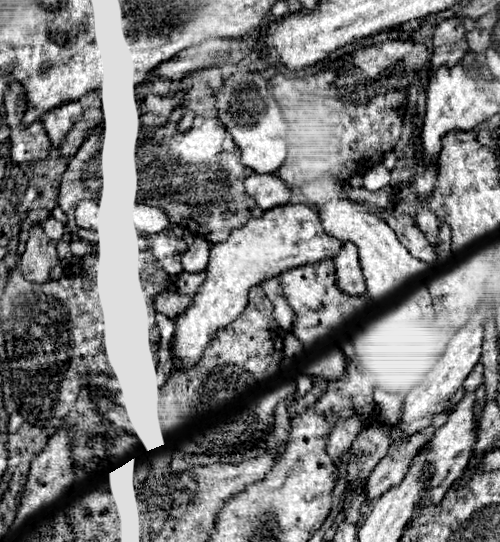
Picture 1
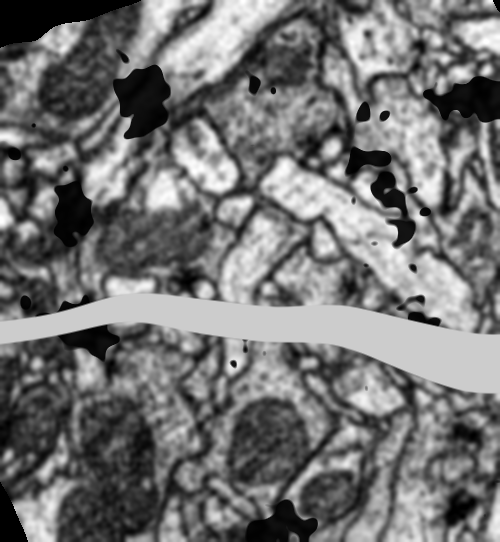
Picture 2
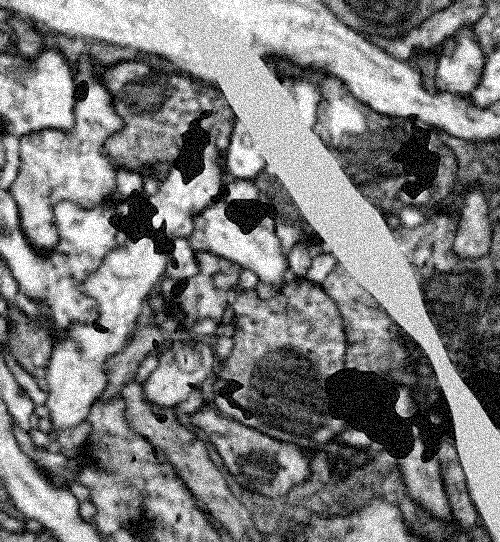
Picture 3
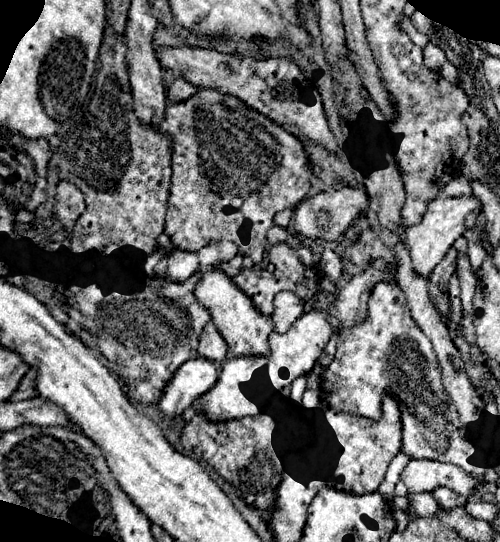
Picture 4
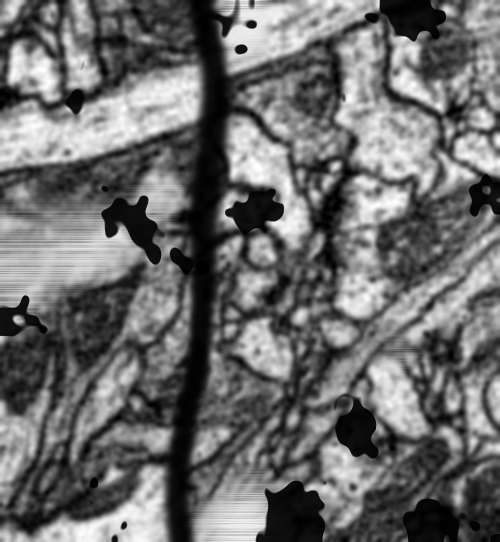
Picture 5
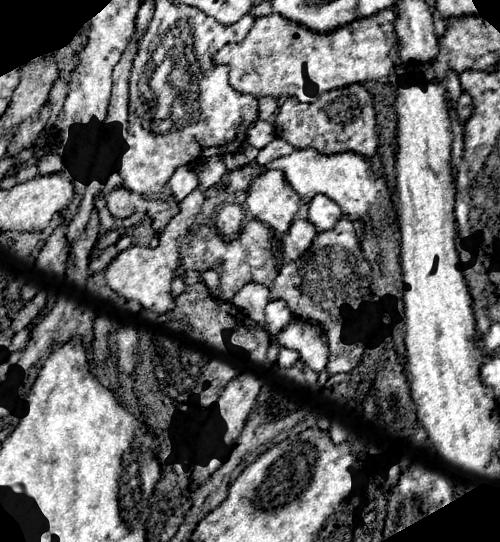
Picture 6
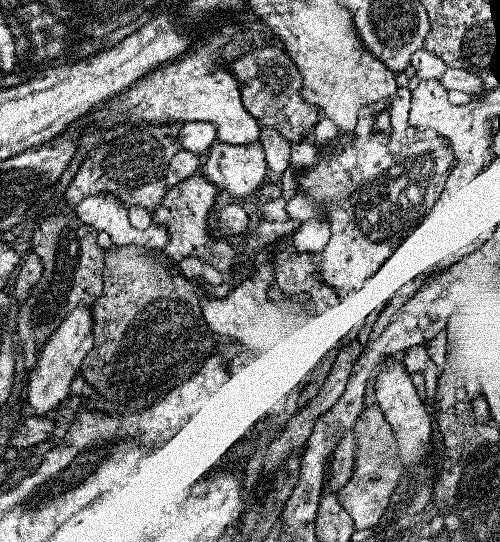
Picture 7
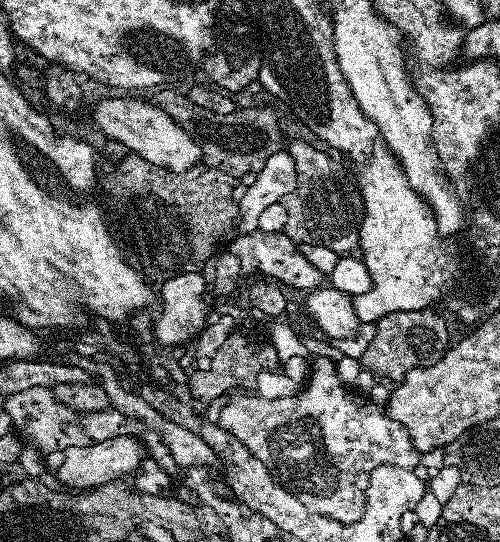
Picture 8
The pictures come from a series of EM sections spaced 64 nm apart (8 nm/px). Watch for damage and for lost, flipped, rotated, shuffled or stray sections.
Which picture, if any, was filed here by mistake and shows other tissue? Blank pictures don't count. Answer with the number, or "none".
none

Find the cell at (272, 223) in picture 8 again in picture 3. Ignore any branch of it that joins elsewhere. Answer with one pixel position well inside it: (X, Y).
(298, 260)

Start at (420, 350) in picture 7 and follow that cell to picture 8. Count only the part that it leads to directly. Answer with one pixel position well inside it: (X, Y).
(153, 480)

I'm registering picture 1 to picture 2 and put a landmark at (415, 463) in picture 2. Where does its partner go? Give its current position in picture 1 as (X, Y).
(325, 435)

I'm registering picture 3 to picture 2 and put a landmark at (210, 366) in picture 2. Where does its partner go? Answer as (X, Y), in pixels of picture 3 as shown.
(312, 300)

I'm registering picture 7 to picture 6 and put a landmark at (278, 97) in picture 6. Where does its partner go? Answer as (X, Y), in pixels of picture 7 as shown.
(323, 119)

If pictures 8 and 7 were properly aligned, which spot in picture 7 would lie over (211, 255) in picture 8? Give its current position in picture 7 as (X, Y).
(180, 279)

